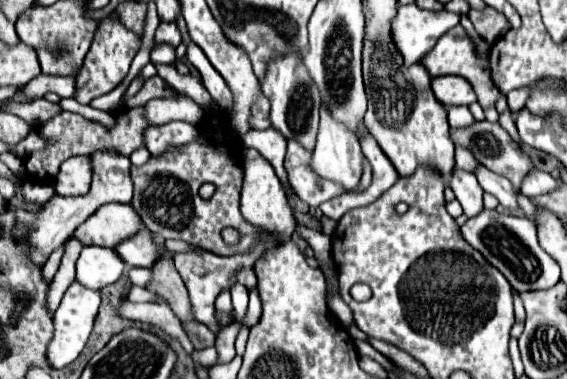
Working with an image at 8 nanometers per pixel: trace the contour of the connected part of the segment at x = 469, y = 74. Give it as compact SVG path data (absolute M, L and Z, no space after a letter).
M456 25L452 27L448 33L444 33L436 47L422 59L424 67L428 69L430 77L438 77L438 75L464 75L470 85L474 87L476 95L478 95L478 103L482 105L482 109L488 109L488 107L496 107L498 113L502 113L508 109L506 96L501 94L496 89L496 85L492 83L492 73L490 73L490 57L484 55L480 57L478 51L476 51L476 43L470 39L470 35L464 31L462 25Z

